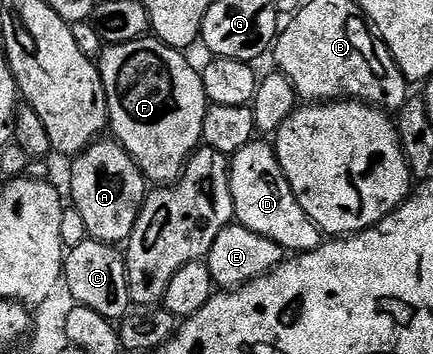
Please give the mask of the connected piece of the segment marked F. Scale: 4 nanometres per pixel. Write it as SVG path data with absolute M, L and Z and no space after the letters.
M148 35L129 43L106 46L97 61L105 87L110 132L115 132L112 133L114 140L136 161L148 182L159 187L166 187L182 177L188 157L200 148L209 108L200 70L194 69L183 57L186 56L180 50Z

